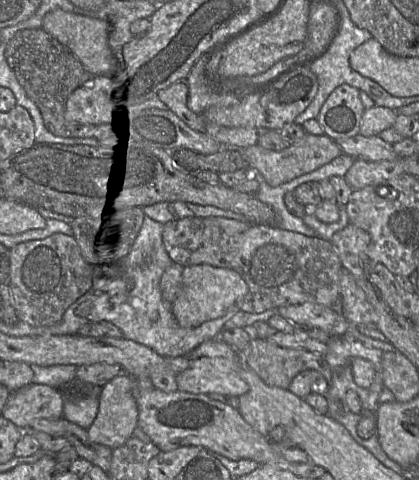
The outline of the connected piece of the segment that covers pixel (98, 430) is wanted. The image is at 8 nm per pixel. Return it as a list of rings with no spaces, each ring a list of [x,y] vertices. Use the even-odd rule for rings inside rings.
[[[121,374],[100,388],[97,416],[85,432],[91,443],[116,449],[127,442],[136,426],[138,426],[138,406],[133,395],[133,378],[128,374]]]

